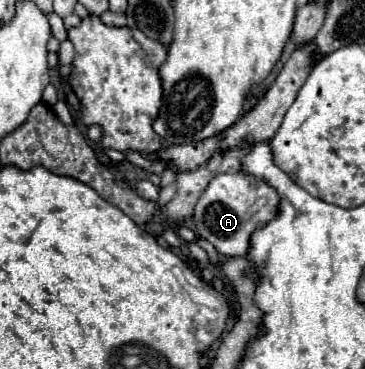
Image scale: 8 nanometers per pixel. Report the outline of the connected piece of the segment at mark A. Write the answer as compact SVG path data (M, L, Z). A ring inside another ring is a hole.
M247 173L215 175L195 207L193 221L197 235L207 239L221 255L247 255L251 245L251 233L265 227L271 219L277 217L279 201L279 193L259 177Z

